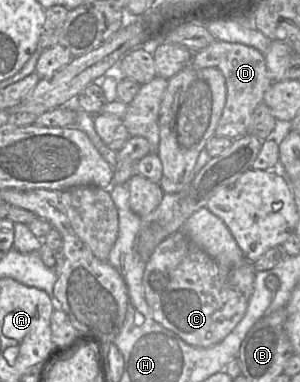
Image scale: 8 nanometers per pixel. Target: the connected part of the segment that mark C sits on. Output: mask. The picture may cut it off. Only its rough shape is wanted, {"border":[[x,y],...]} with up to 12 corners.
{"border":[[179,230],[143,287],[156,322],[207,348],[242,320],[253,263],[224,267]]}

